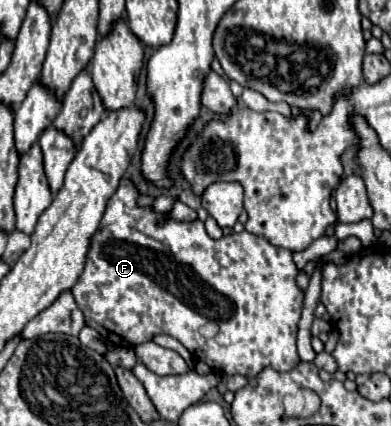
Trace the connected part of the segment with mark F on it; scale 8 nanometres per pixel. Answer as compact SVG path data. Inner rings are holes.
M122 180L106 206L97 234L92 237L86 268L80 274L78 284L72 288L86 324L110 346L134 348L150 340L154 334L168 334L182 342L194 358L206 360L206 364L220 374L242 374L254 378L266 366L280 372L296 368L300 362L296 352L296 334L304 292L296 284L298 268L292 260L292 252L272 246L268 240L246 230L214 240L206 234L202 220L168 220L158 226L162 214L152 212L152 208L140 208L136 200L138 192L134 184L130 180ZM110 240L116 240L116 246L108 246ZM214 326L216 334L206 334L206 330L214 330Z

